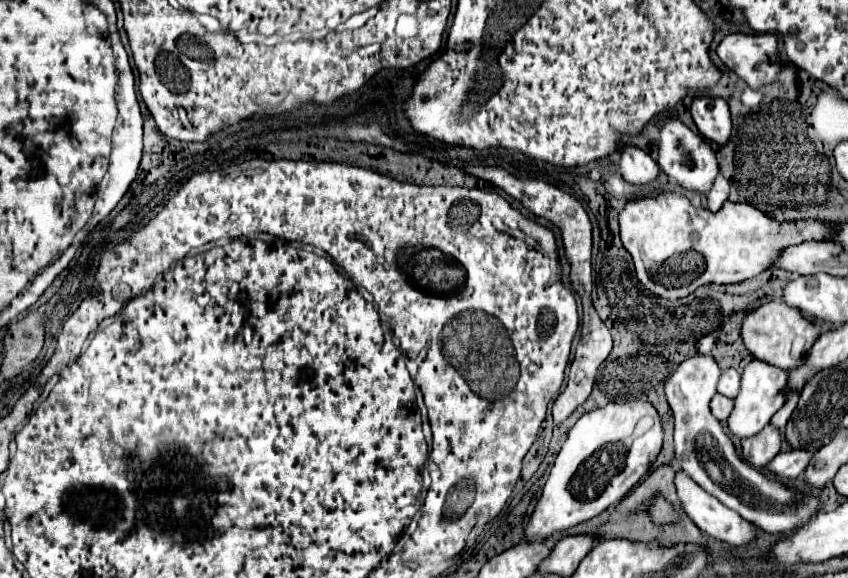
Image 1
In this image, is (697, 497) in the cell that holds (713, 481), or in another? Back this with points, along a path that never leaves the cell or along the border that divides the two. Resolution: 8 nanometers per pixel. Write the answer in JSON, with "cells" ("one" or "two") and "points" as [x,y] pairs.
{"cells":"two","points":[[679,470],[685,471],[703,490],[717,498],[721,504],[734,510],[739,516],[742,516],[745,520],[752,522],[758,527]]}

